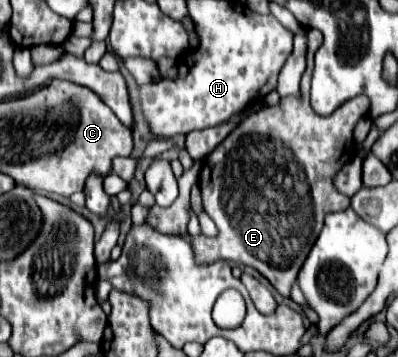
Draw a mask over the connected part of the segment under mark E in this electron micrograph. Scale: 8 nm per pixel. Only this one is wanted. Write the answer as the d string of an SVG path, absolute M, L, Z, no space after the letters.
M308 29L306 69L300 81L300 97L280 99L276 107L262 109L240 121L220 147L206 157L204 171L200 173L204 211L216 223L218 237L192 239L196 261L212 263L230 259L234 263L250 265L284 297L290 297L298 271L322 231L324 217L332 211L350 207L350 199L336 191L332 179L346 161L354 159L356 143L352 131L370 111L368 97L358 95L328 117L314 113L310 107L310 88L314 53L320 45L322 33L318 29Z

